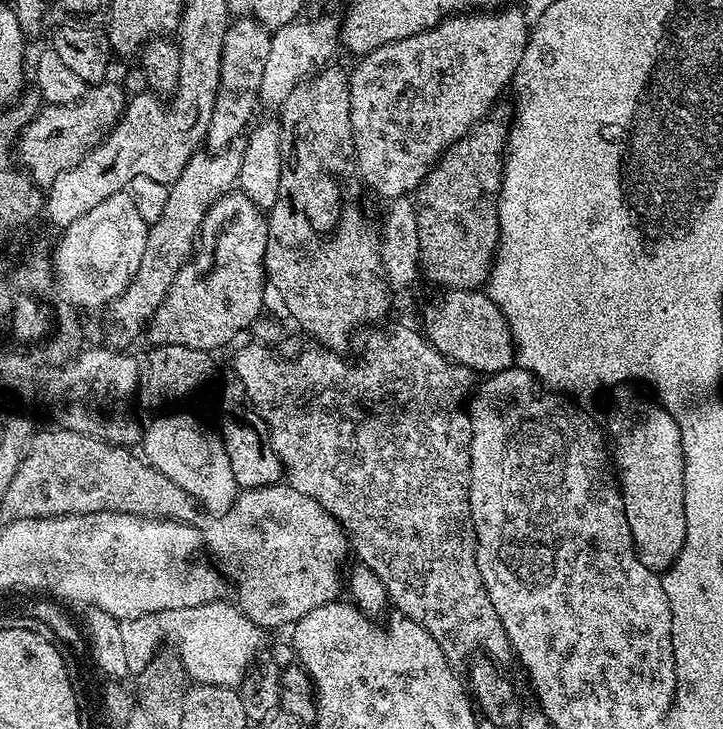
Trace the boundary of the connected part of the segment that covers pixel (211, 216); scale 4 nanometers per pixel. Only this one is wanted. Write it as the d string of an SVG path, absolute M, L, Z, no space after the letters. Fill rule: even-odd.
M239 190L227 192L222 198L210 206L206 218L200 227L200 235L196 241L191 260L178 270L162 306L146 328L146 337L153 346L167 344L184 344L195 350L215 353L215 348L228 344L243 328L251 329L261 318L264 308L264 288L266 289L266 273L264 271L264 255L268 241L268 221L265 213L256 207L254 201L246 198Z

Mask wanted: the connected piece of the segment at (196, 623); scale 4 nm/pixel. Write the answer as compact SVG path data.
M224 606L162 610L142 618L123 621L122 641L130 672L141 672L152 660L152 654L159 653L162 646L168 645L180 657L189 681L223 688L239 686L250 665L257 659L256 651L260 648L262 630L245 618L237 607L220 607Z

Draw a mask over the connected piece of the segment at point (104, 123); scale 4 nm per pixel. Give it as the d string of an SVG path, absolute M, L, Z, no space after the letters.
M112 83L98 84L85 91L77 104L41 107L24 127L18 141L18 160L33 184L47 186L54 182L54 178L58 178L58 174L70 170L70 166L78 166L86 153L98 147L120 121L124 115L126 95L119 83Z

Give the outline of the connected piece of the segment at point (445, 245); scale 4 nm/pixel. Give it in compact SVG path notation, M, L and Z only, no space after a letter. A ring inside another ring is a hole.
M485 118L468 135L454 142L430 170L414 193L420 243L420 270L423 279L441 284L444 290L461 288L476 290L488 279L500 243L500 217L498 197L504 183L504 157L506 155L506 124Z

